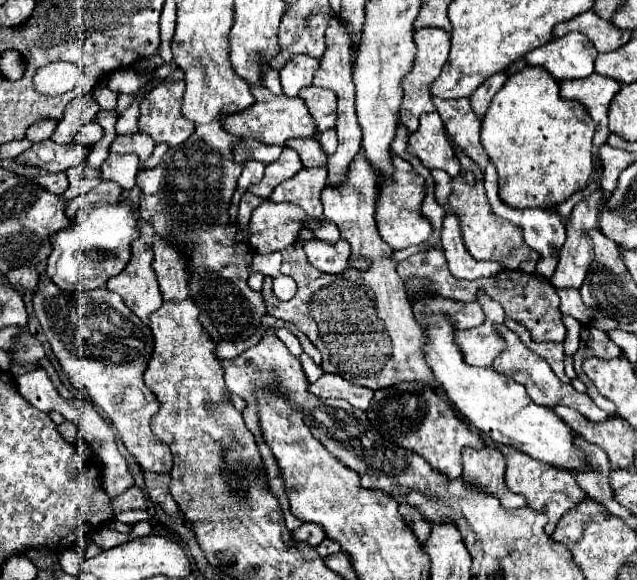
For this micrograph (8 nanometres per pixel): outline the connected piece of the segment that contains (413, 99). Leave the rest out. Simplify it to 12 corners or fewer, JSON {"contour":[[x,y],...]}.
{"contour":[[414,34],[414,66],[402,78],[400,122],[414,132],[434,112],[430,84],[440,76],[450,34]]}

